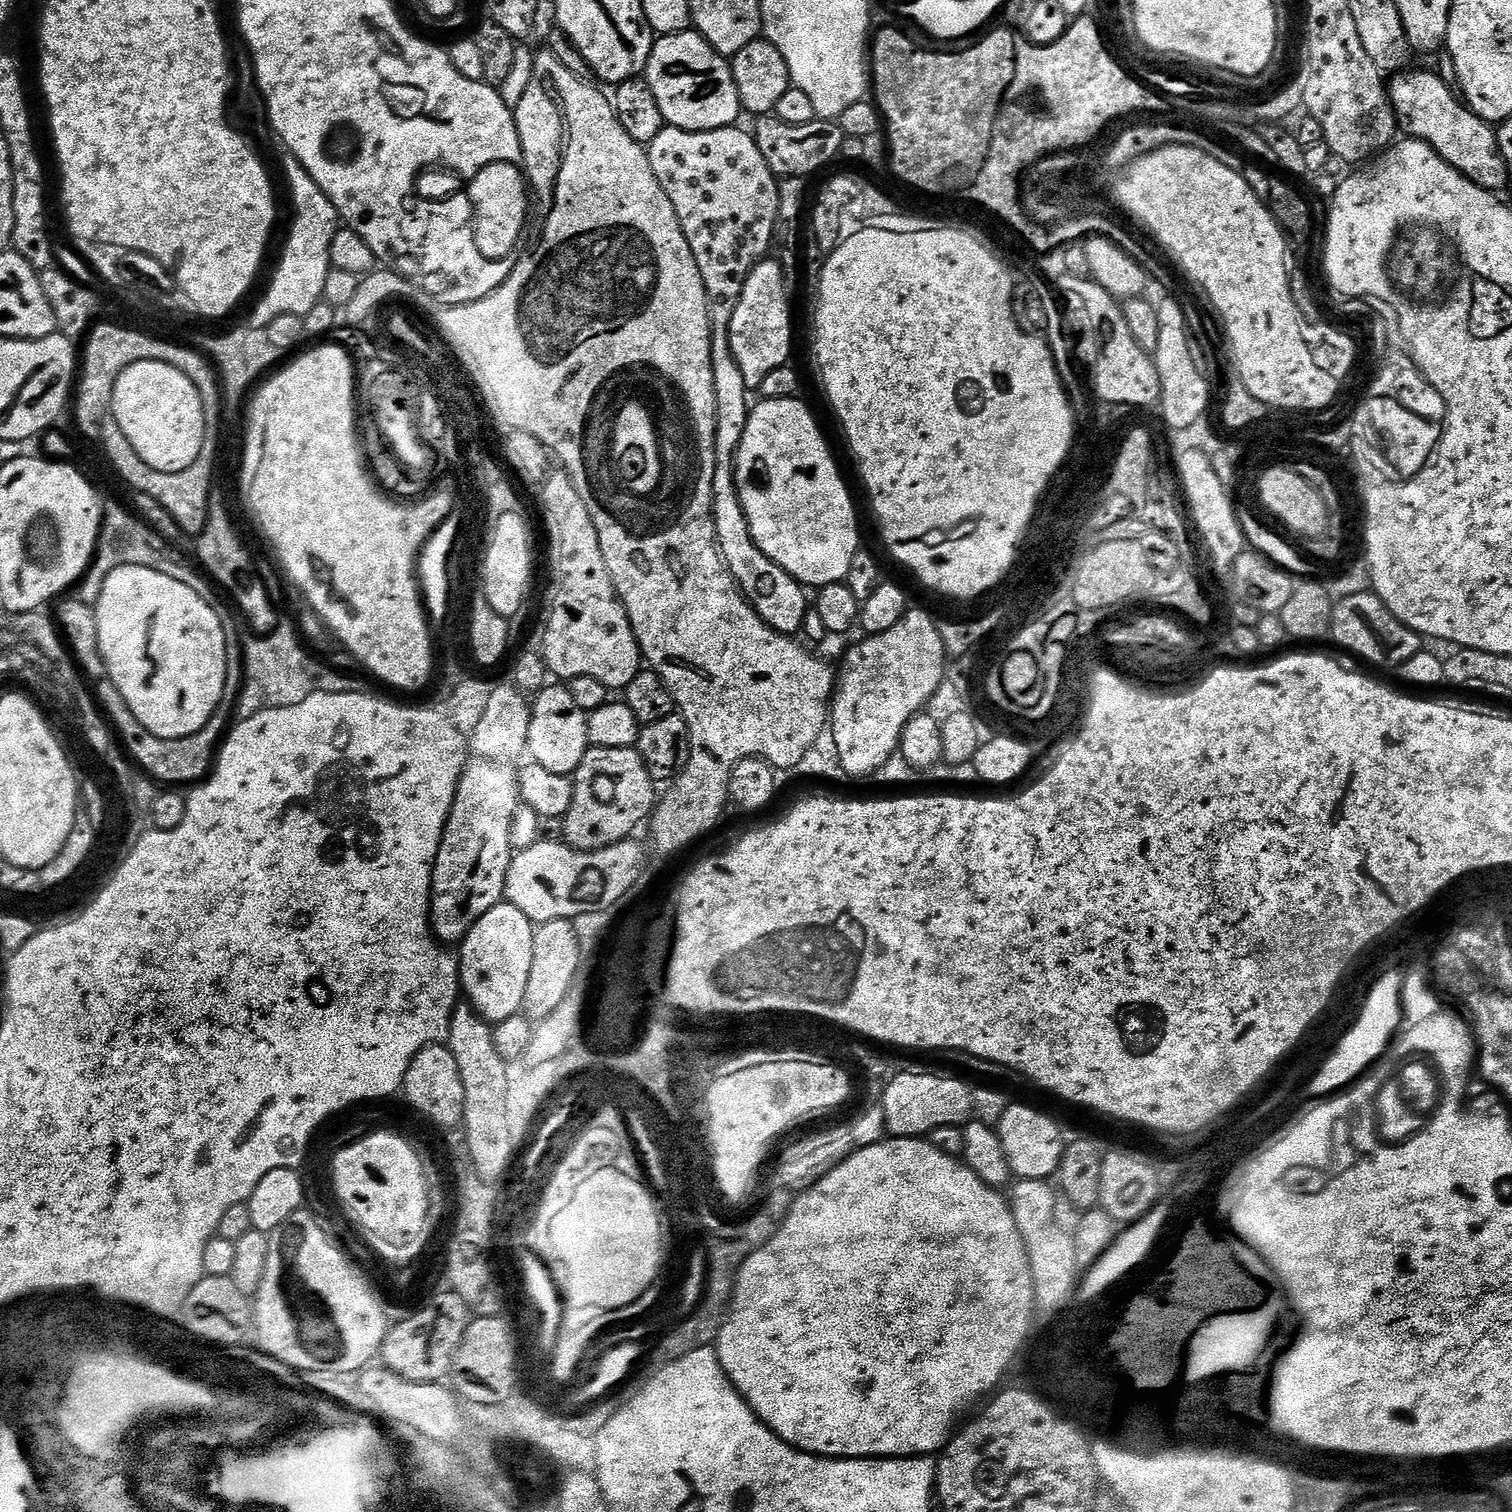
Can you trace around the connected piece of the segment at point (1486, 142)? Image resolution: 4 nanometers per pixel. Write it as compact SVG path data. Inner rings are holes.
M1405 70L1393 75L1389 79L1392 81L1386 84L1387 102L1396 116L1399 131L1405 137L1420 140L1431 147L1445 163L1463 174L1470 183L1485 188L1487 192L1499 193L1499 188L1504 184L1506 169L1496 147L1493 125L1475 116L1461 103L1457 93L1444 85L1440 77L1432 72L1412 71Z

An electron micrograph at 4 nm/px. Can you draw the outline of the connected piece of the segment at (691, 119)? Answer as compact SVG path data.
M695 30L653 39L642 79L665 125L687 132L709 132L735 125L742 116L729 61L719 56Z

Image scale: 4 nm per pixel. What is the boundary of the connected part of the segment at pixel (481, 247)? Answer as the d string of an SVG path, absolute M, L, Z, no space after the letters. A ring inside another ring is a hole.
M491 163L490 166L483 167L482 170L480 170L478 172L478 174L476 174L474 176L474 178L467 183L466 188L468 188L468 200L469 201L467 200L467 203L468 203L468 206L470 209L470 216L471 216L471 212L472 212L472 224L471 224L471 220L470 220L470 235L472 237L472 245L474 245L475 249L478 250L478 252L481 254L481 256L483 256L487 260L507 259L512 254L510 252L513 250L513 248L522 232L522 228L523 228L524 222L526 220L526 214L528 212L528 200L529 200L529 204L530 204L530 198L528 195L528 186L527 186L525 177L523 175L523 171L516 164Z

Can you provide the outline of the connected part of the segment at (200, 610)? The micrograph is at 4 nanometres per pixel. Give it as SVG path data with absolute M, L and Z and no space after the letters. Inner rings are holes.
M126 566L112 569L103 584L98 589L96 604L94 602L94 623L96 634L98 636L98 646L100 647L99 659L104 660L104 668L107 679L118 690L118 694L125 702L128 708L134 714L134 718L150 734L154 734L163 740L181 740L206 726L214 714L216 708L221 707L224 696L224 687L228 684L228 640L224 637L224 628L220 625L220 616L191 588L188 584L183 584L180 580L175 580L172 574L168 572L159 572L150 570L146 566Z

